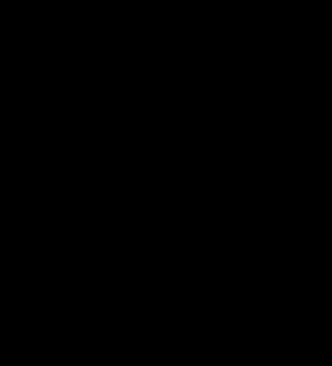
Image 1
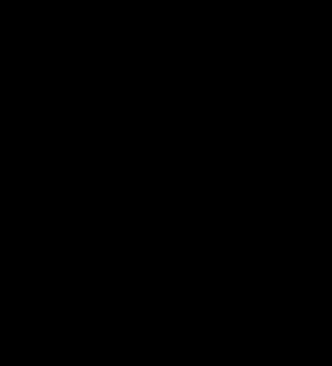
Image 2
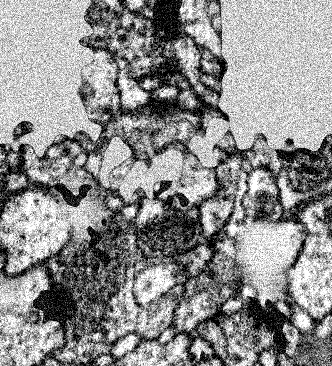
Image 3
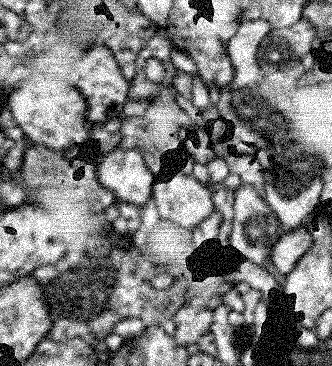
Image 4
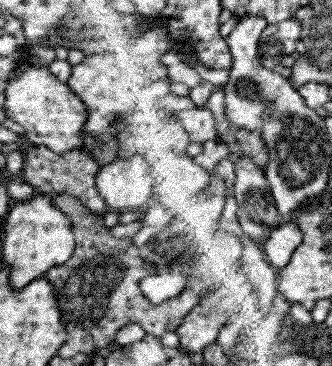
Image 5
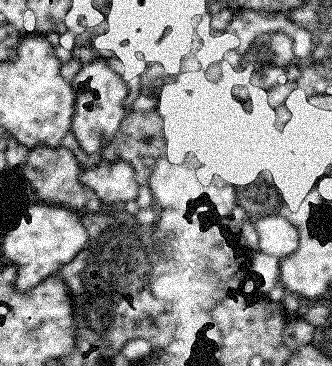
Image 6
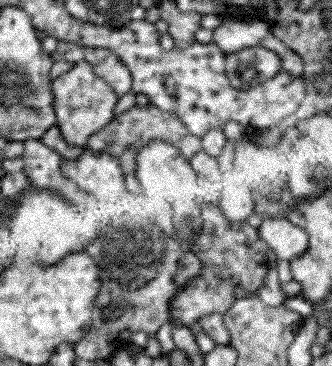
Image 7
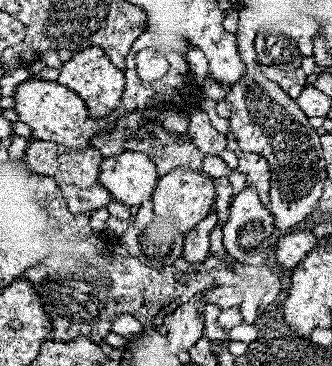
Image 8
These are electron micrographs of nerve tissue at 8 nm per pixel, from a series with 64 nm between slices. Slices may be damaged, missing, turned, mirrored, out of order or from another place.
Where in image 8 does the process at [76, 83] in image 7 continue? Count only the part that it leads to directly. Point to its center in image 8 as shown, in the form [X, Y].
[89, 74]

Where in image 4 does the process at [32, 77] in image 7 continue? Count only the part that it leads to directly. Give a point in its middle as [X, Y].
[52, 113]

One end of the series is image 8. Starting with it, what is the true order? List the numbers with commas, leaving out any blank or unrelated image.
8, 4, 5, 3, 6, 7

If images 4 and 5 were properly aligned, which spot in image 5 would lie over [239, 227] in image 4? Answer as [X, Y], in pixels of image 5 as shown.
[241, 208]

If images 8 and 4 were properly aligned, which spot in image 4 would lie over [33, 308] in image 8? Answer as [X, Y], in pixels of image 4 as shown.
[33, 306]

